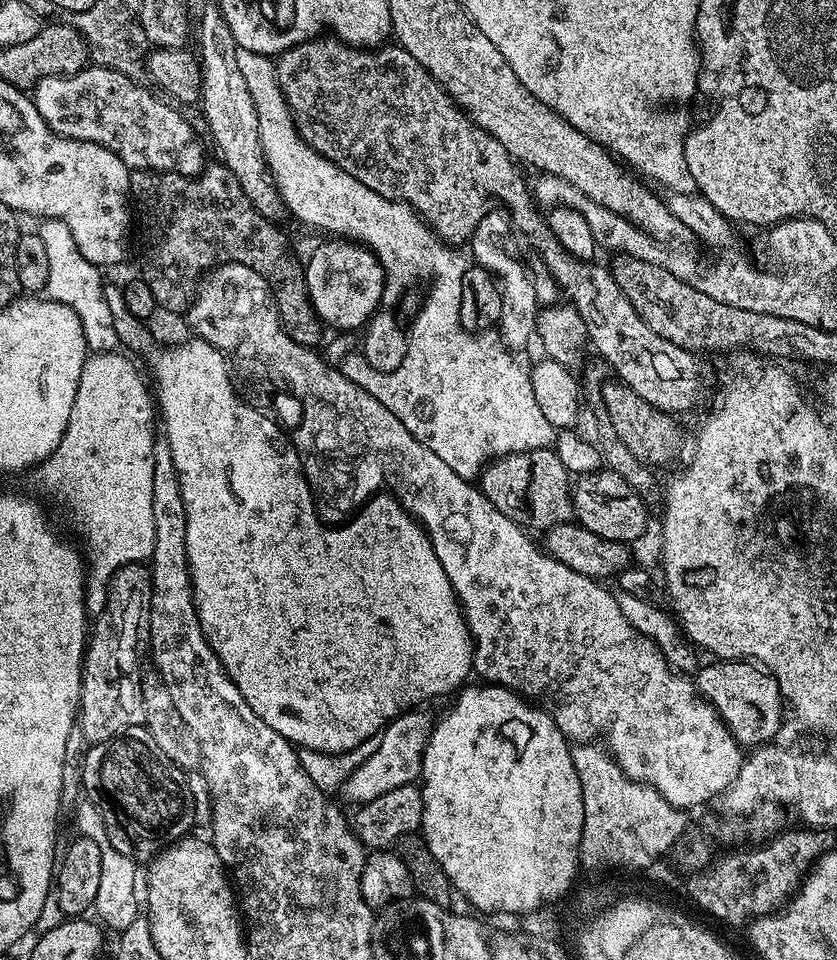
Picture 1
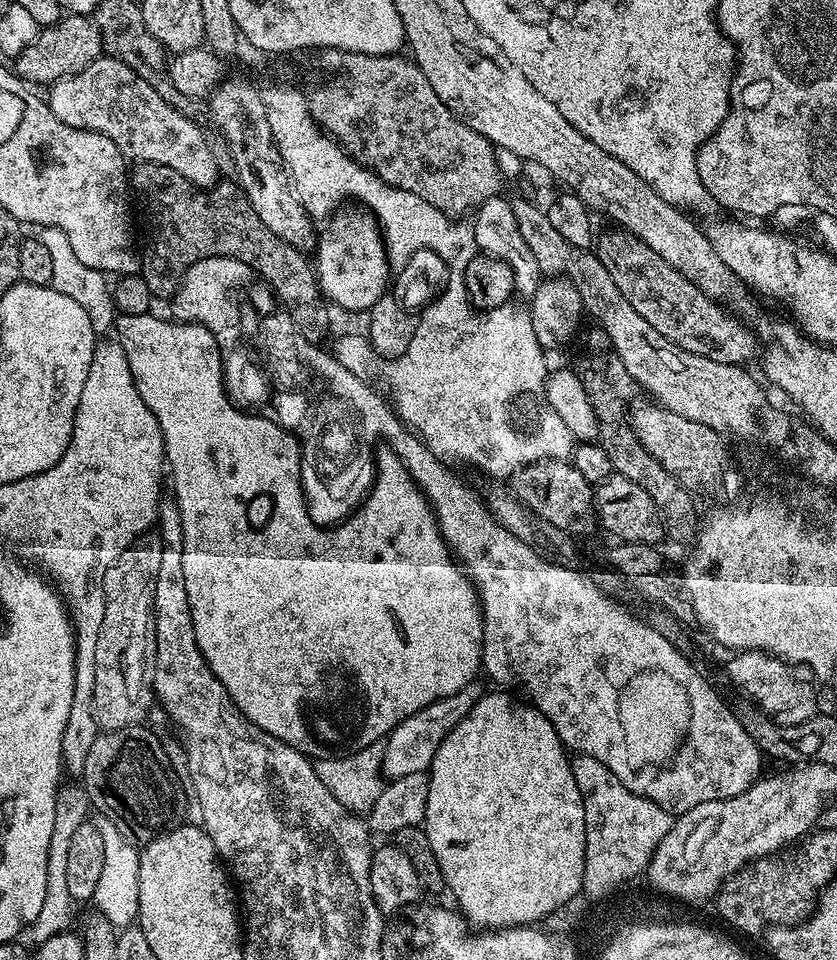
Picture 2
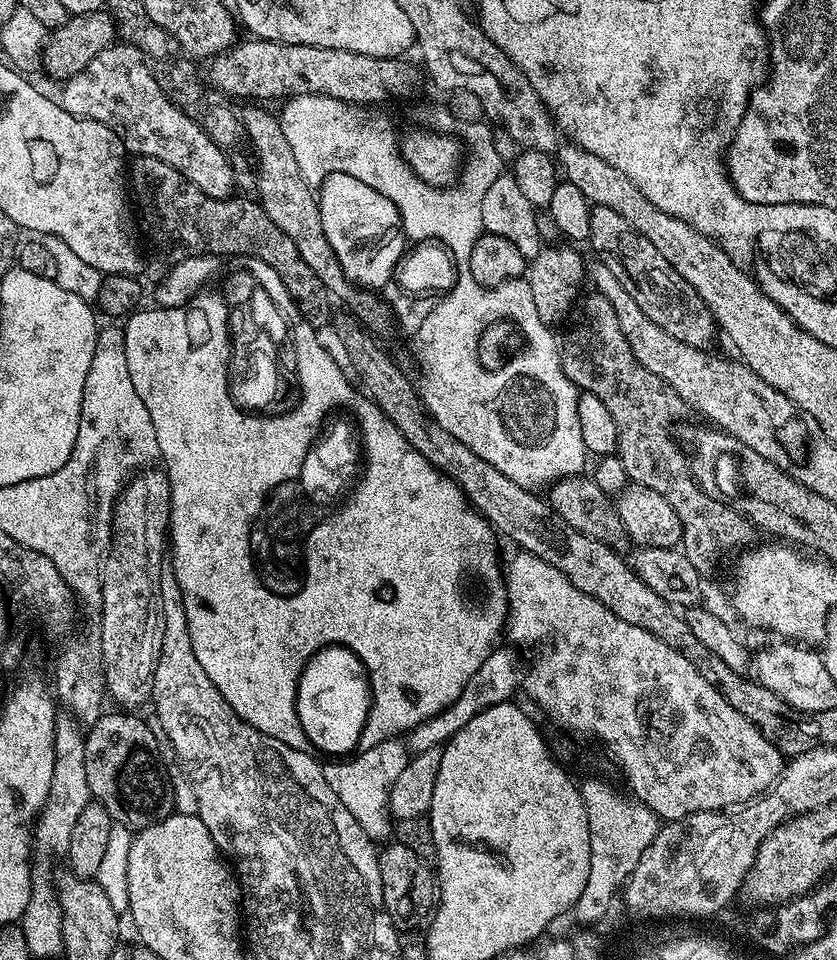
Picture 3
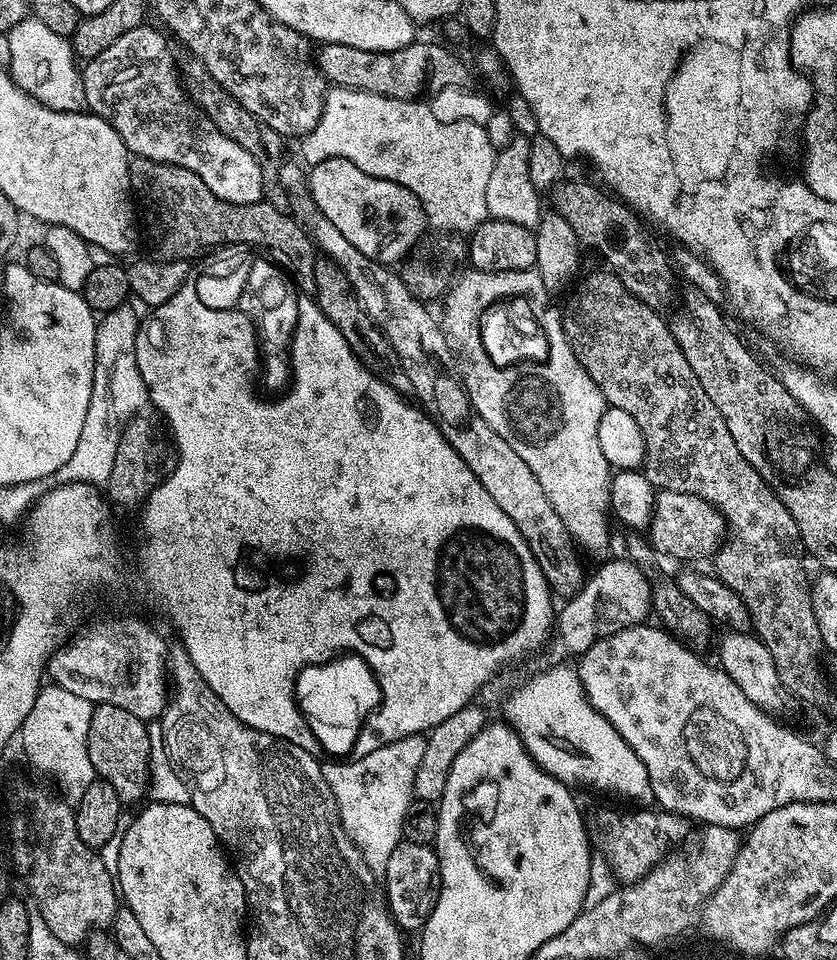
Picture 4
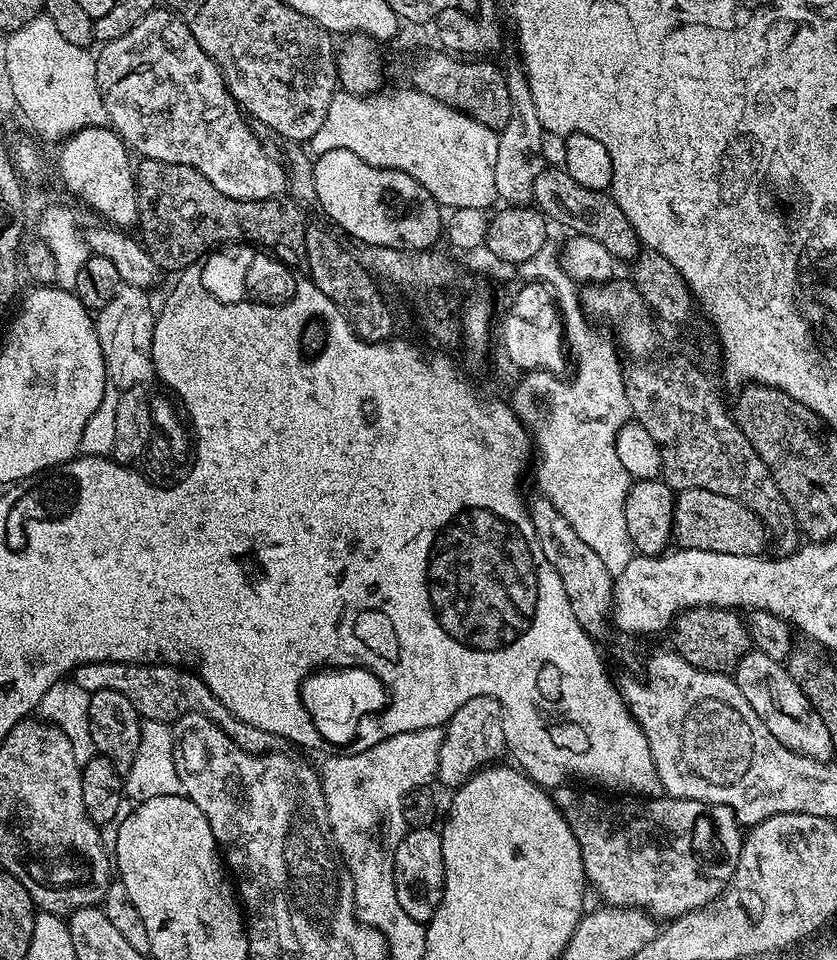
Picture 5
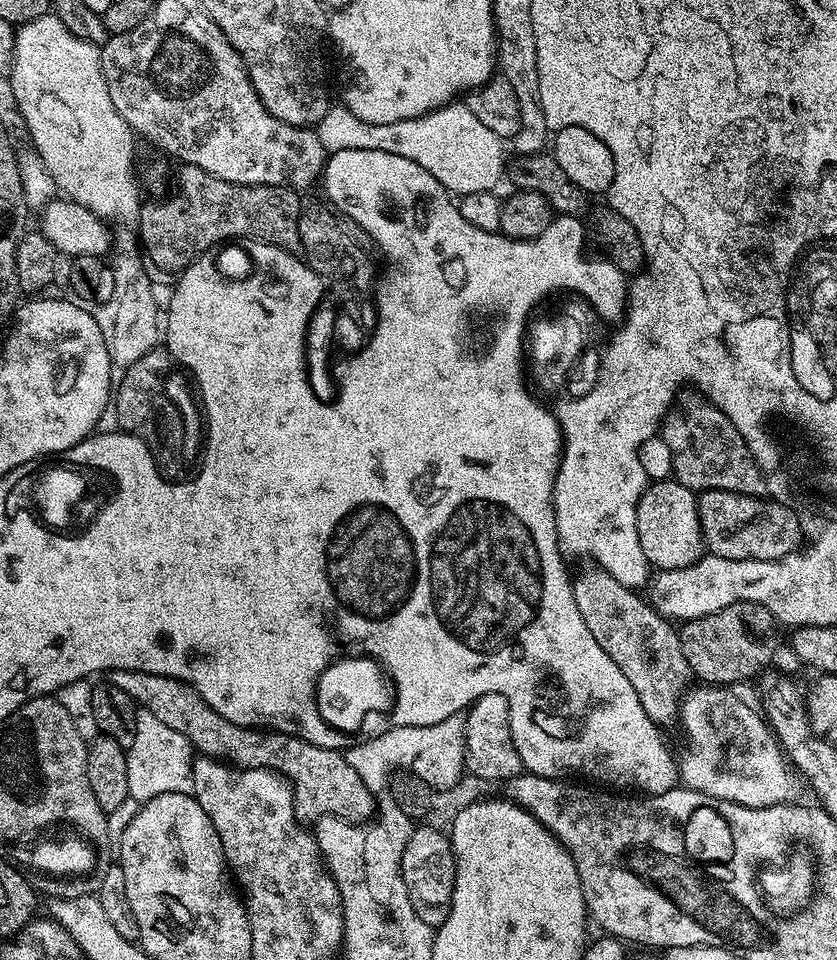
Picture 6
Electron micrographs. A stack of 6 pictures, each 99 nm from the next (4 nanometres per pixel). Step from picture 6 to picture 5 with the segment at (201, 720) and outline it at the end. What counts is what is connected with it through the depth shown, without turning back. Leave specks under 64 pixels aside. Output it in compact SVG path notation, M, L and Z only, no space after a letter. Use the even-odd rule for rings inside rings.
M102 662L101 664L84 664L76 669L74 679L82 690L97 692L98 690L118 690L125 698L130 698L134 710L139 712L144 720L162 720L175 722L183 716L196 712L199 716L210 718L227 734L242 750L252 752L256 756L263 752L283 752L289 747L288 740L278 734L270 734L266 730L258 730L258 726L250 726L242 722L191 670L185 670L171 664L119 664L118 662Z

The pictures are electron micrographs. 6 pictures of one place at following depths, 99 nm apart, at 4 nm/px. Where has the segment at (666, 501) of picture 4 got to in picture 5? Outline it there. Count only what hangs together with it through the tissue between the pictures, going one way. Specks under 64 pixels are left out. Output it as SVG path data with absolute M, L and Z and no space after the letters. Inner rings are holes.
M701 488L679 489L674 499L676 505L672 515L672 540L679 547L710 550L714 554L742 554L743 556L758 556L765 551L764 543L769 543L770 533L764 523L742 502L734 498L726 498L726 494L714 494L714 490Z

